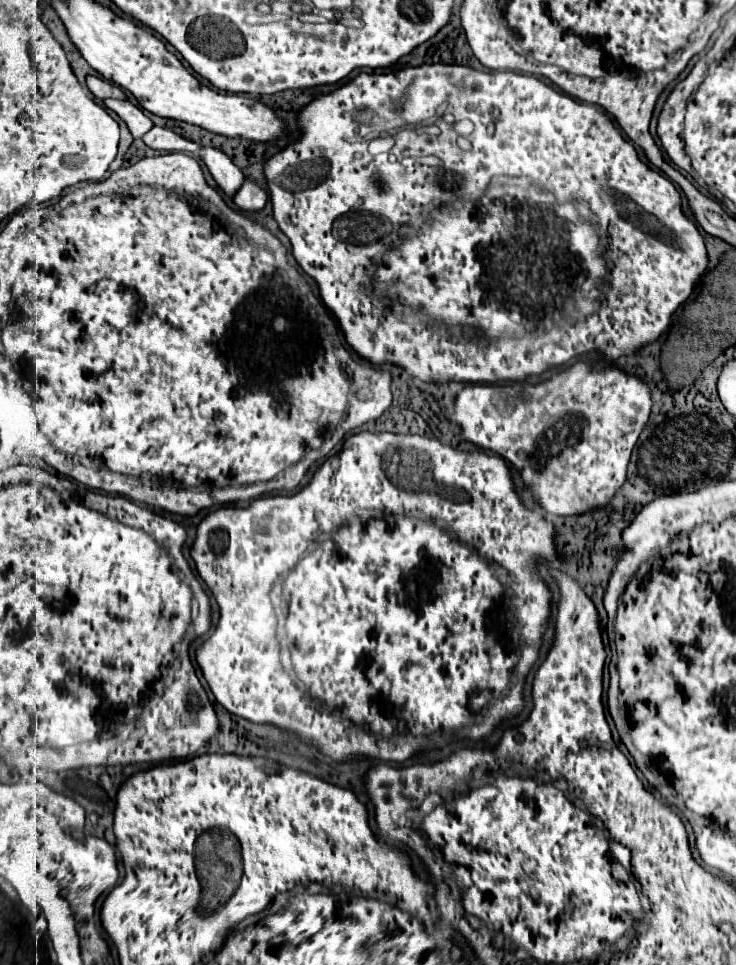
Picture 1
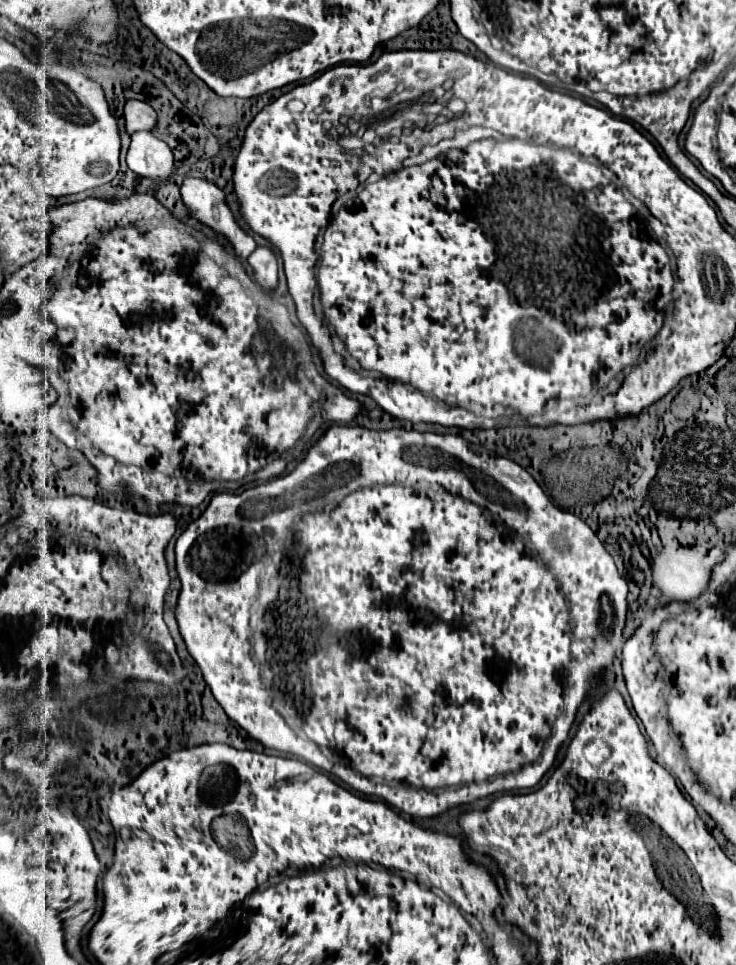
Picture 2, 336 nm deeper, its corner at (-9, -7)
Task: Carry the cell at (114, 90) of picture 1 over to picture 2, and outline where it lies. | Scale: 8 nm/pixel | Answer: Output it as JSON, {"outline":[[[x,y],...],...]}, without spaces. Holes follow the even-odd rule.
{"outline":[[[129,99],[125,103],[125,129],[129,135],[135,131],[141,131],[141,129],[151,131],[155,127],[155,123],[157,123],[157,113],[145,101]]]}

